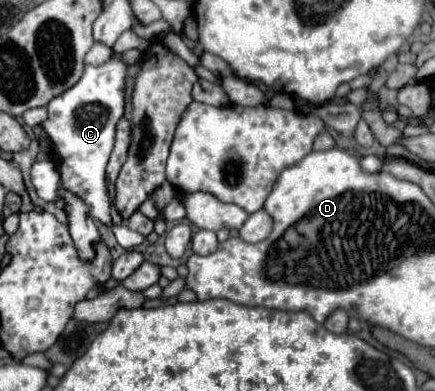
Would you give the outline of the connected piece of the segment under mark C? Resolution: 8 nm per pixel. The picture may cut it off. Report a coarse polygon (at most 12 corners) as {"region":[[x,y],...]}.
{"region":[[86,65],[42,123],[62,185],[112,225],[106,163],[128,65]]}

